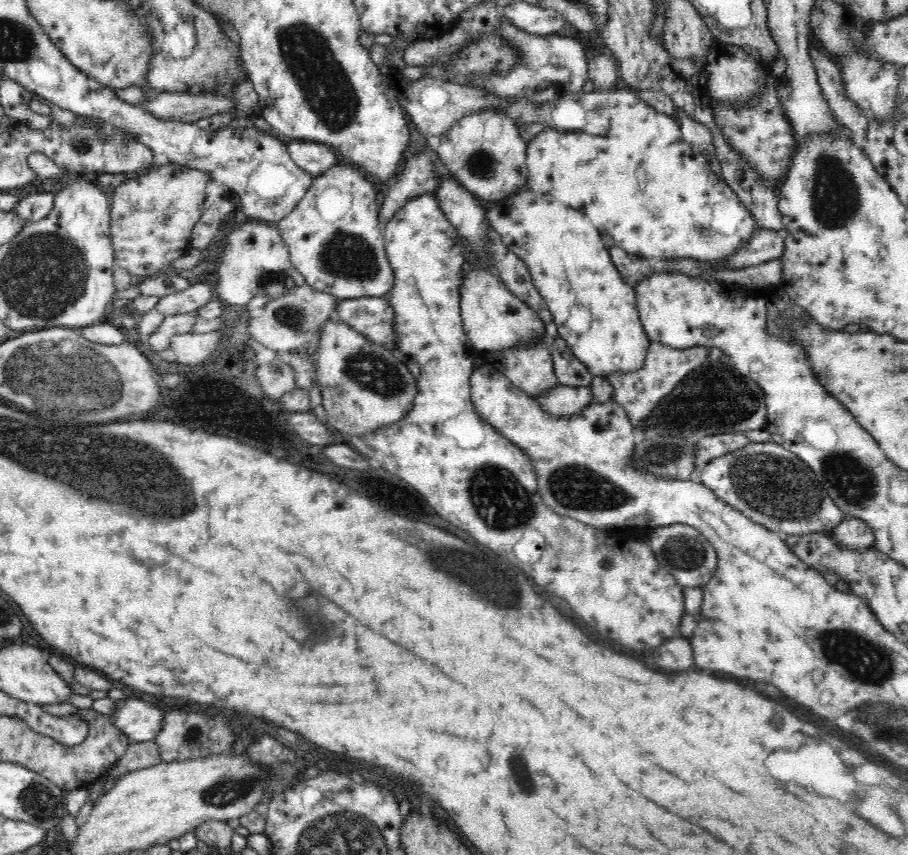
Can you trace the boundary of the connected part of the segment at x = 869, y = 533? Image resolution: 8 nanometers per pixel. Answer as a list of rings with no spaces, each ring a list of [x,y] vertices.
[[[846,518],[834,531],[829,533],[840,543],[840,547],[856,549],[872,549],[875,534],[862,520]]]

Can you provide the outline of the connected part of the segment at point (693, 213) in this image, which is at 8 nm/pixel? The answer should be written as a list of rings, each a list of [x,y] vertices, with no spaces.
[[[554,128],[544,129],[542,132],[536,134],[536,136],[533,136],[532,140],[527,142],[526,164],[528,174],[525,186],[528,187],[528,189],[532,189],[532,191],[539,192],[540,194],[552,195],[556,200],[564,203],[568,208],[584,212],[588,215],[594,228],[597,228],[606,234],[610,234],[610,236],[614,238],[615,245],[627,250],[632,255],[660,257],[664,259],[692,258],[717,265],[718,263],[727,261],[727,258],[742,245],[745,245],[747,238],[752,236],[752,233],[757,230],[754,217],[748,213],[734,234],[726,234],[724,228],[722,228],[720,234],[718,234],[718,230],[712,226],[712,222],[716,222],[716,220],[714,220],[714,208],[720,204],[720,210],[722,210],[725,220],[722,220],[722,224],[728,226],[732,206],[734,206],[734,202],[738,203],[740,200],[738,195],[726,185],[724,178],[718,178],[718,176],[710,169],[706,157],[702,154],[698,154],[689,144],[687,144],[686,141],[683,140],[676,142],[676,144],[666,144],[666,140],[664,140],[664,142],[660,140],[660,144],[658,144],[658,142],[644,142],[640,134],[638,134],[638,136],[636,136],[636,134],[634,134],[634,136],[626,134],[626,136],[618,138],[618,136],[594,136],[580,130],[560,132]]]

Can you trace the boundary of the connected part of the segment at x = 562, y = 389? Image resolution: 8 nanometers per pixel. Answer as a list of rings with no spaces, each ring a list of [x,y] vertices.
[[[560,385],[556,388],[546,389],[535,400],[542,407],[542,411],[554,418],[568,417],[584,410],[592,404],[592,390],[590,386],[574,387]]]

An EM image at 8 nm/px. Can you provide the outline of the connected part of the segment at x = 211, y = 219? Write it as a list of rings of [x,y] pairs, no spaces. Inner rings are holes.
[[[219,199],[215,201],[210,208],[204,212],[196,226],[192,229],[190,237],[190,248],[194,250],[205,251],[206,246],[218,231],[222,222],[226,220],[226,216],[234,210],[234,205],[228,199]]]

